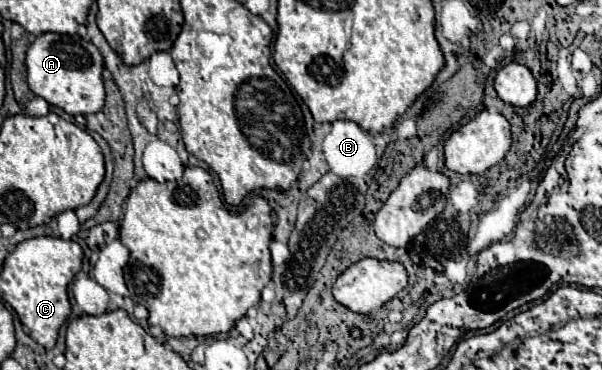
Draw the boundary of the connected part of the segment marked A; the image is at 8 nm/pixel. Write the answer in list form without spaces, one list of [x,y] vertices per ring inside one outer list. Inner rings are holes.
[[[43,33],[29,45],[27,57],[27,83],[29,89],[43,97],[49,105],[61,107],[69,115],[87,115],[103,109],[105,85],[103,85],[103,57],[99,49],[79,35]]]

